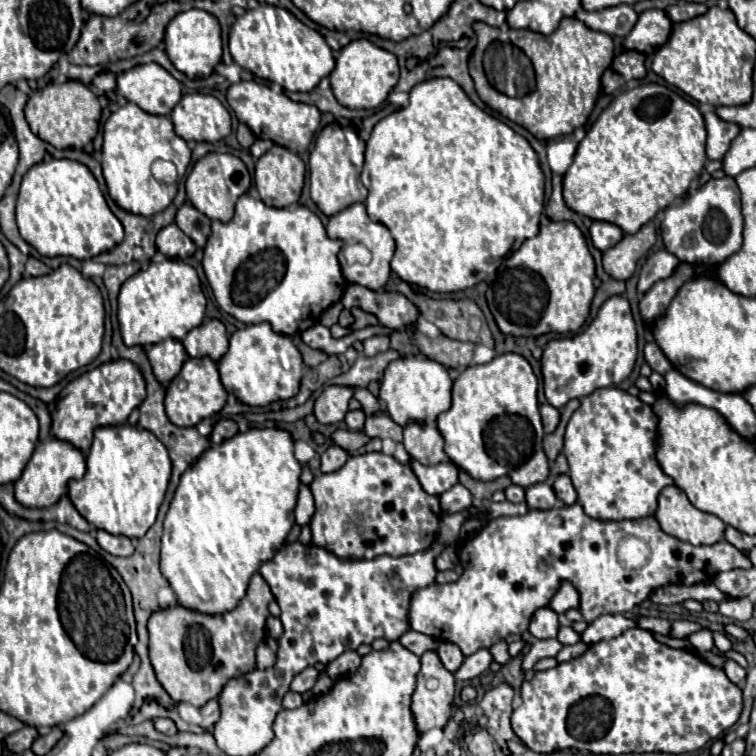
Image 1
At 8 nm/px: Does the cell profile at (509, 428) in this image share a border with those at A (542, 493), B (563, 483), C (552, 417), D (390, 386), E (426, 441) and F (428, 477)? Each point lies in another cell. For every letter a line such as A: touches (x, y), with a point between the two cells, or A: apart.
A: apart
B: apart
C: touches (541, 420)
D: touches (450, 403)
E: touches (443, 441)
F: touches (453, 463)

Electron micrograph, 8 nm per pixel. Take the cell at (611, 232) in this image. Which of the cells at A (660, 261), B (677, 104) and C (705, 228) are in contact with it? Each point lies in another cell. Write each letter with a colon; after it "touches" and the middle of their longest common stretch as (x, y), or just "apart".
A: apart
B: touches (611, 223)
C: apart

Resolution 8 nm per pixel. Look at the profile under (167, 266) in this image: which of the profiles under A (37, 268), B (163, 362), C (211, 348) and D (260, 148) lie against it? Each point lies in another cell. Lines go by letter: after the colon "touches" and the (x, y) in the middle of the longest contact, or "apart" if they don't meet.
A: apart
B: touches (164, 339)
C: touches (191, 329)
D: apart

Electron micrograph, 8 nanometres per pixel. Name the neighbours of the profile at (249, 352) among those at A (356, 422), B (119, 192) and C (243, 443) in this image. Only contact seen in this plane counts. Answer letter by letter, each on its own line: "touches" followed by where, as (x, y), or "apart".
A: apart
B: apart
C: apart

